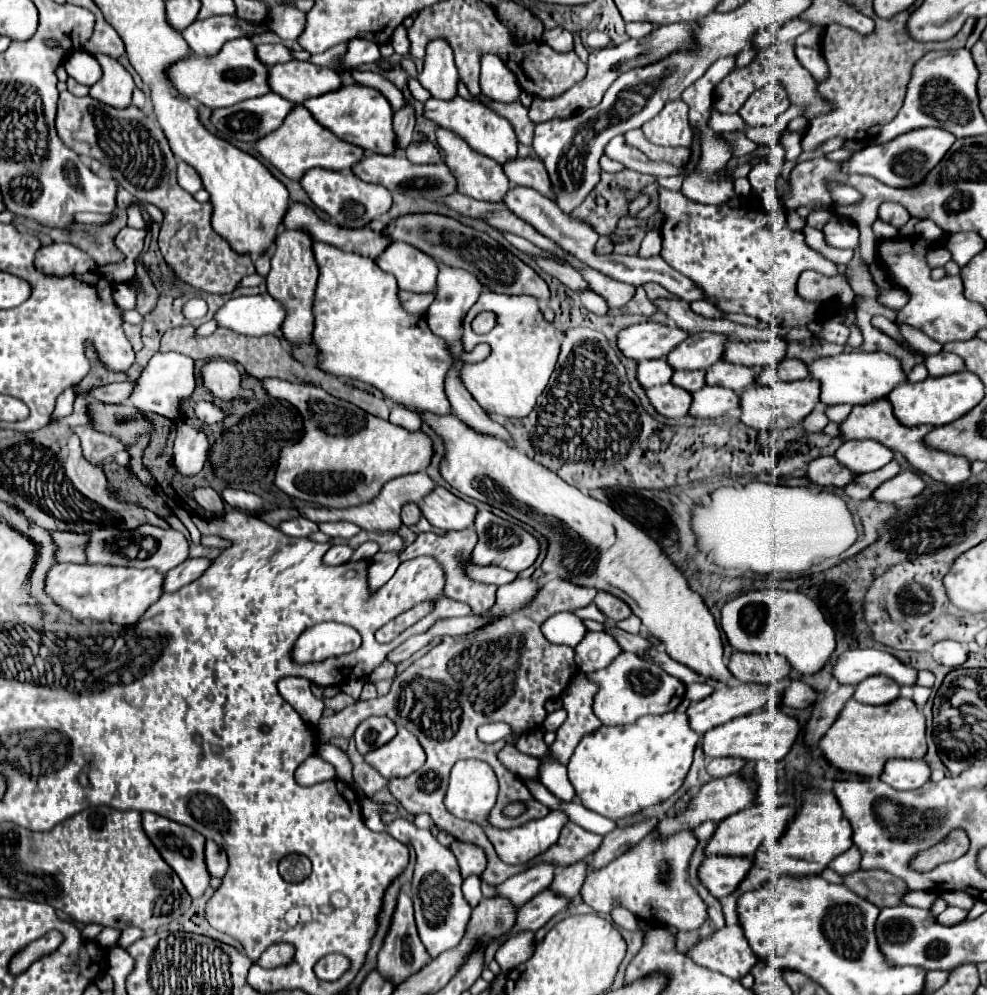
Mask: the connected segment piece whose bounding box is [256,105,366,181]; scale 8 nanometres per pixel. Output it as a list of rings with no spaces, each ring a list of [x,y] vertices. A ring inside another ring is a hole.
[[[298,105],[290,117],[282,123],[282,127],[270,137],[264,137],[262,141],[256,143],[256,149],[262,153],[264,159],[268,159],[274,167],[278,167],[286,177],[290,179],[300,179],[308,169],[312,167],[324,167],[332,171],[342,171],[342,169],[352,169],[356,163],[360,163],[366,157],[366,151],[360,149],[358,145],[340,141],[330,129],[322,127],[306,107]]]

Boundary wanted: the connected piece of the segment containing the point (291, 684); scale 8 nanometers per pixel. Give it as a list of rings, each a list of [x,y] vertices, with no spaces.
[[[284,677],[284,681],[278,683],[278,691],[300,713],[300,717],[306,723],[318,725],[324,703],[322,703],[322,699],[312,695],[310,681],[302,679],[302,677]]]

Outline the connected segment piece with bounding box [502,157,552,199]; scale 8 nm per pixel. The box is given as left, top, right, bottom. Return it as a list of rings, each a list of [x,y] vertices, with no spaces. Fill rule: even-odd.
[[[516,157],[512,161],[506,161],[504,173],[510,179],[510,185],[526,185],[526,187],[534,187],[540,193],[546,193],[552,199],[550,193],[550,179],[548,173],[542,165],[540,159],[532,159],[532,157]]]

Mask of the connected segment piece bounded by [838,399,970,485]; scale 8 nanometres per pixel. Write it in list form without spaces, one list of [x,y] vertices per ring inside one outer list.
[[[878,399],[878,401],[868,403],[868,405],[856,405],[852,409],[852,413],[848,415],[848,419],[840,423],[838,429],[840,429],[840,437],[846,439],[846,441],[850,441],[850,439],[876,439],[876,441],[882,441],[886,447],[892,447],[892,449],[900,451],[914,469],[930,475],[936,481],[942,481],[942,483],[948,483],[948,485],[958,485],[962,481],[966,481],[966,477],[970,477],[970,461],[966,461],[966,457],[952,455],[952,453],[928,447],[924,443],[924,435],[928,435],[934,427],[930,427],[930,425],[904,427],[892,415],[892,405],[890,405],[888,399]]]

